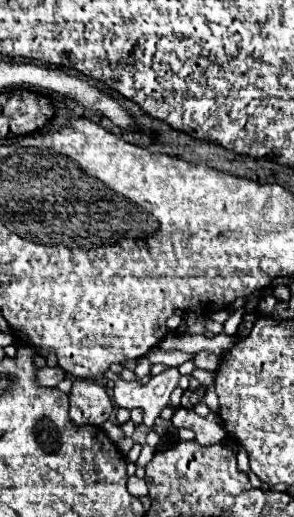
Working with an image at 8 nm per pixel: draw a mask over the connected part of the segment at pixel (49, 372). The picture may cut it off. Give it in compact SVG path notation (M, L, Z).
M42 367L36 373L38 385L46 385L46 387L56 387L62 379L66 379L66 371L60 367Z

